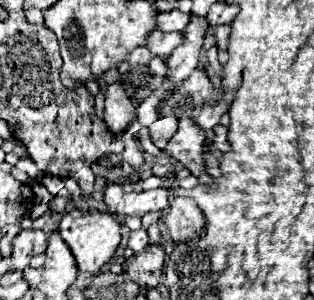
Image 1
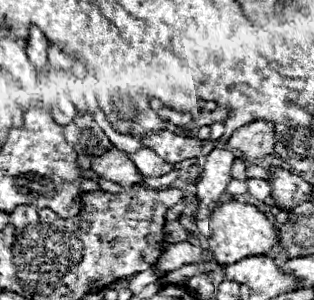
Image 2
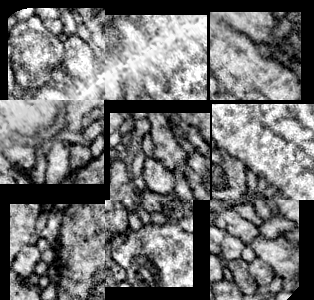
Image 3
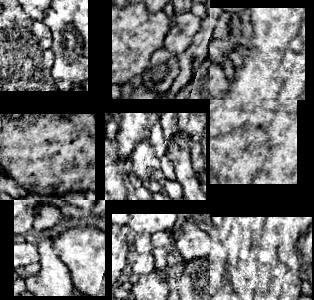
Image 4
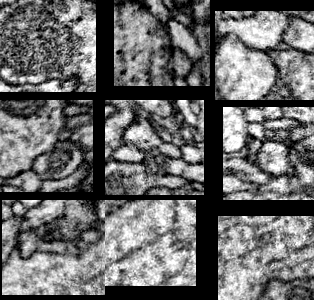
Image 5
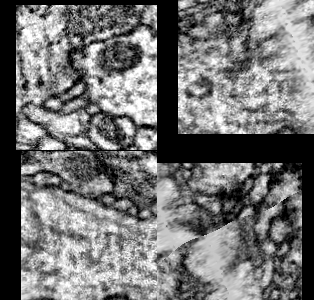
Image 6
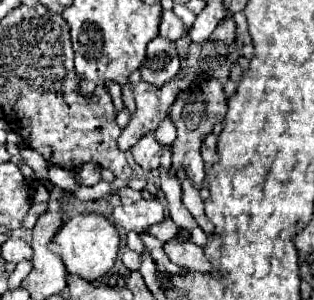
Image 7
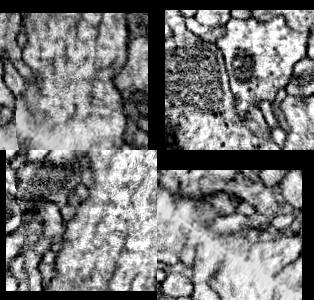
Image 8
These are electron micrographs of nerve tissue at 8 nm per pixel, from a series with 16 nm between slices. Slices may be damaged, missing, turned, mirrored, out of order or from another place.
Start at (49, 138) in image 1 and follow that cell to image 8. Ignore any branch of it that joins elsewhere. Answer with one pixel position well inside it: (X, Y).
(192, 72)

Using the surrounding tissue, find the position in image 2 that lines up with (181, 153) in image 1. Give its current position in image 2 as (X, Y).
(180, 154)

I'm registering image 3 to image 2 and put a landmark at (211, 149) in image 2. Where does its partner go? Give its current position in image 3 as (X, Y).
(124, 122)

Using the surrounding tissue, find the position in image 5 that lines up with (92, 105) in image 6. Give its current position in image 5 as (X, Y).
(64, 131)

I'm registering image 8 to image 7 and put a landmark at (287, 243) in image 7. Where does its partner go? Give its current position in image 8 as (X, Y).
(107, 82)

